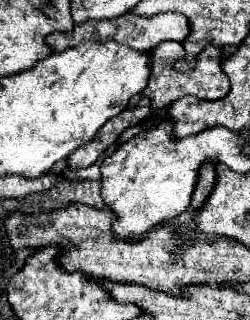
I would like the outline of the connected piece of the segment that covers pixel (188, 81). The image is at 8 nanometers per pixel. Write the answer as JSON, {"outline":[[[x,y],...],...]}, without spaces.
{"outline":[[[164,41],[160,43],[156,49],[150,51],[150,63],[152,63],[152,75],[150,75],[150,81],[148,81],[148,87],[144,89],[144,97],[150,99],[152,103],[152,111],[158,113],[162,111],[166,105],[174,103],[176,99],[180,97],[186,97],[186,95],[194,95],[198,99],[222,99],[228,95],[230,91],[230,81],[226,77],[226,73],[222,71],[222,49],[218,47],[206,47],[200,55],[198,55],[198,61],[196,61],[196,69],[192,71],[176,71],[174,69],[174,63],[184,59],[184,47],[182,43],[176,43],[176,41]]]}

